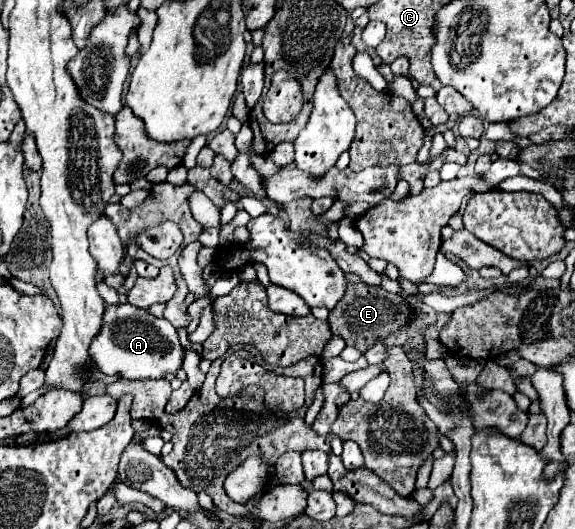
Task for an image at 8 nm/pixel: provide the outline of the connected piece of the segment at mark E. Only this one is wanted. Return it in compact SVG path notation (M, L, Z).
M347 275L345 295L335 305L335 309L329 311L329 319L327 319L333 335L341 337L347 345L365 353L377 339L385 339L389 333L407 325L409 319L411 319L411 309L407 305L407 297L411 293L413 295L417 293L417 285L413 285L405 279L399 279L399 281L403 285L403 293L401 295L391 295L385 289L367 287L363 281L355 279L355 275Z

